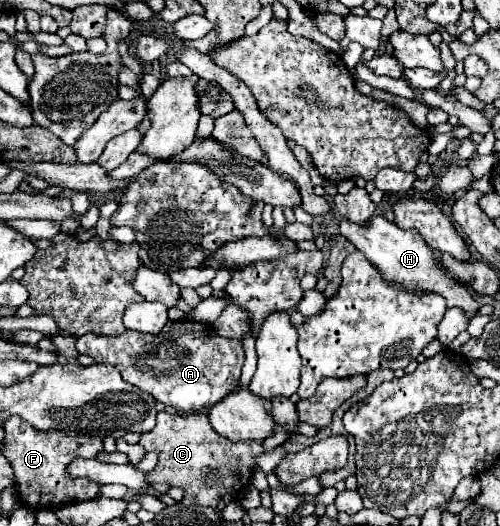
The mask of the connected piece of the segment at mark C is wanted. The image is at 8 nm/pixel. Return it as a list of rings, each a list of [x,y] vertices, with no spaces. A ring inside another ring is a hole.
[[[157,413],[157,425],[153,431],[141,433],[139,445],[145,451],[159,451],[159,463],[149,473],[149,483],[167,483],[183,487],[185,491],[185,507],[199,503],[199,505],[217,505],[219,499],[227,493],[237,493],[243,487],[243,481],[251,481],[257,467],[257,455],[263,455],[263,441],[261,443],[245,443],[245,441],[231,441],[223,435],[217,435],[207,419],[207,413]],[[205,469],[219,469],[221,479],[217,485],[207,487],[201,481],[201,471]]]

